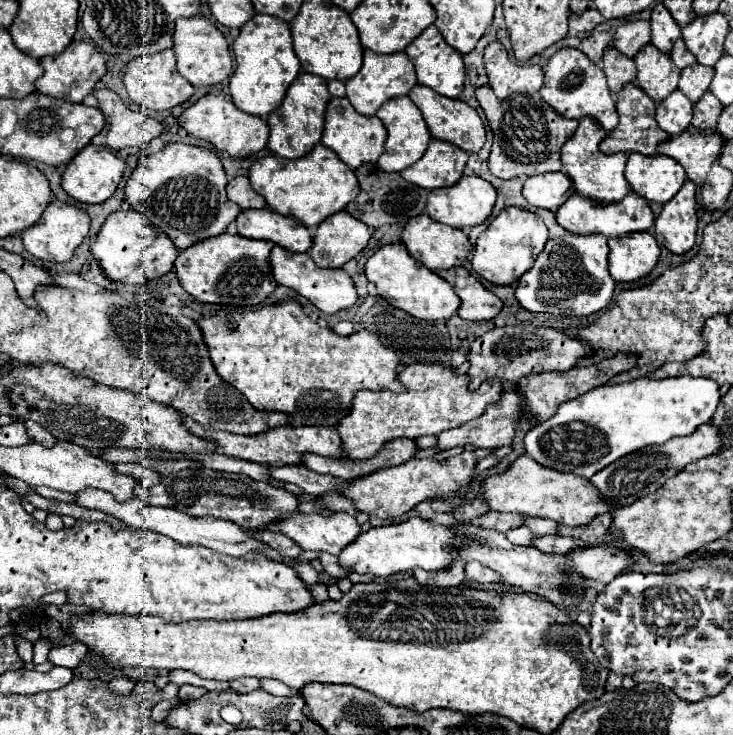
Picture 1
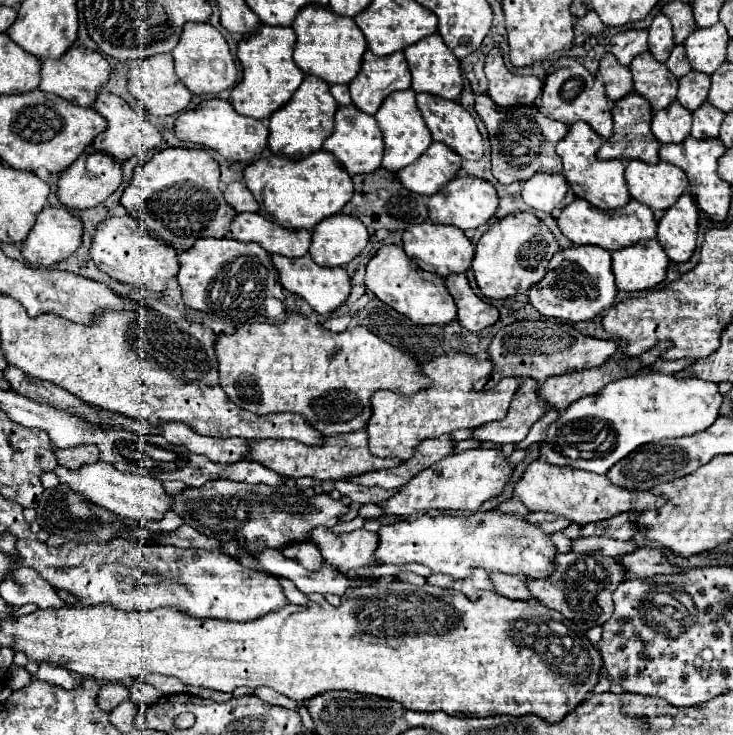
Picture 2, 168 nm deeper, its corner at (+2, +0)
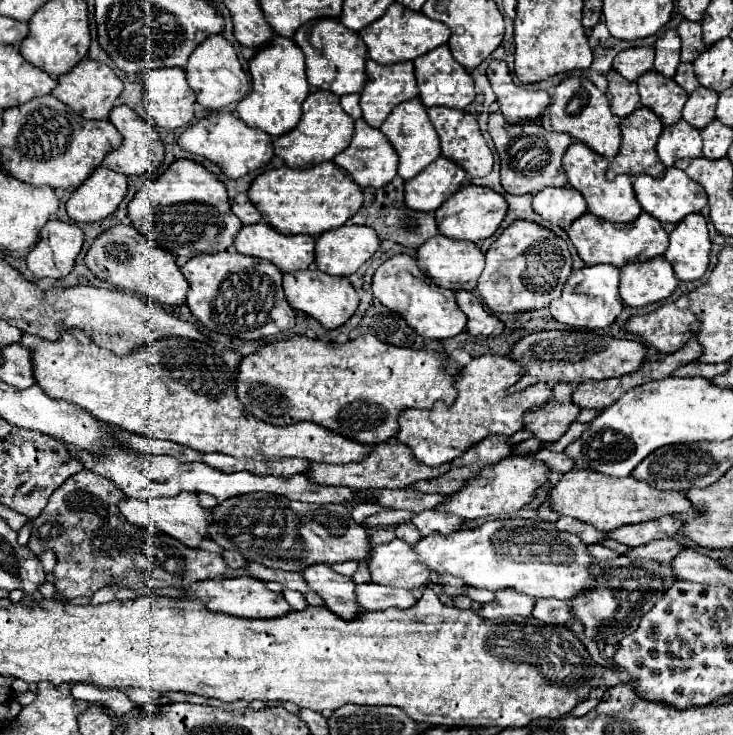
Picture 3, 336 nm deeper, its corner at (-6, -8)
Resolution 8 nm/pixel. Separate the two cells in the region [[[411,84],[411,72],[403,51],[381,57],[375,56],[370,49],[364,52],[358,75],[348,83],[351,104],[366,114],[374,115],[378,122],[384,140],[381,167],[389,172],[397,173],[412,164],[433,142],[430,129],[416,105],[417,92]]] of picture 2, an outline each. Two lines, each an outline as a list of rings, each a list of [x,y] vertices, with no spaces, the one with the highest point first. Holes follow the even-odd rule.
[[[370,49],[363,55],[362,67],[354,80],[348,83],[351,104],[366,114],[376,115],[378,108],[387,96],[393,92],[403,91],[412,84],[411,72],[403,51],[388,56],[375,56]]]
[[[407,88],[403,91],[396,91],[387,96],[378,108],[376,115],[376,122],[383,134],[384,153],[381,161],[381,167],[389,172],[397,173],[402,168],[412,164],[425,150],[432,144],[432,136],[430,129],[426,126],[424,118],[418,105],[416,105],[417,92],[413,88]]]

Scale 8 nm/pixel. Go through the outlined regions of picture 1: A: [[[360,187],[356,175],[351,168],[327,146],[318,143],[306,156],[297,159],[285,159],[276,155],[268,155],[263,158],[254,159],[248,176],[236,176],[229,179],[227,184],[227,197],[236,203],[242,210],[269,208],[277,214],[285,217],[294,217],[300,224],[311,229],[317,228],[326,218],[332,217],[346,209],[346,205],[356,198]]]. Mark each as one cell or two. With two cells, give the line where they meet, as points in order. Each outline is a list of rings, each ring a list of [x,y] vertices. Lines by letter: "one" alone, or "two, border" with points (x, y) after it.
A: two, border (246, 177), (249, 179), (251, 187), (267, 206)

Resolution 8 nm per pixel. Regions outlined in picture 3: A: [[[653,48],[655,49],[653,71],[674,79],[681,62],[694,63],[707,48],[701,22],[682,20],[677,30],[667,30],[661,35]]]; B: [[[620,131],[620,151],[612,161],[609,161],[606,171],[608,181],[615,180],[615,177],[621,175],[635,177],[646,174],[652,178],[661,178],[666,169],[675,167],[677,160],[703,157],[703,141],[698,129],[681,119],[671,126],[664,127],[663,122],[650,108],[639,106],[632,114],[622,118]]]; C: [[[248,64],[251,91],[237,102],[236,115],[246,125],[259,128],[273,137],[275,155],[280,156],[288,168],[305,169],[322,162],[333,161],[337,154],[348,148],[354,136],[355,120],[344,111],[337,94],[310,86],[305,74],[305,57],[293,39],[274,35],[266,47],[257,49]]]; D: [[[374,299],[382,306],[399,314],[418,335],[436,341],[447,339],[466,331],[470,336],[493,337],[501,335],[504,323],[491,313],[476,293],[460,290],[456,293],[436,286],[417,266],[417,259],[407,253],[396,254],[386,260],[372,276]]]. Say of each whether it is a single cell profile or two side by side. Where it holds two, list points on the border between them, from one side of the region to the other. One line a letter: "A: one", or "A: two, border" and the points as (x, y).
A: two, border (677, 30), (680, 39), (681, 61)
B: two, border (665, 127), (657, 137), (655, 152), (657, 158), (667, 168)
C: two, border (313, 89), (302, 102), (301, 116), (298, 123), (289, 131), (273, 138)
D: two, border (455, 293), (455, 301), (466, 317), (465, 330)

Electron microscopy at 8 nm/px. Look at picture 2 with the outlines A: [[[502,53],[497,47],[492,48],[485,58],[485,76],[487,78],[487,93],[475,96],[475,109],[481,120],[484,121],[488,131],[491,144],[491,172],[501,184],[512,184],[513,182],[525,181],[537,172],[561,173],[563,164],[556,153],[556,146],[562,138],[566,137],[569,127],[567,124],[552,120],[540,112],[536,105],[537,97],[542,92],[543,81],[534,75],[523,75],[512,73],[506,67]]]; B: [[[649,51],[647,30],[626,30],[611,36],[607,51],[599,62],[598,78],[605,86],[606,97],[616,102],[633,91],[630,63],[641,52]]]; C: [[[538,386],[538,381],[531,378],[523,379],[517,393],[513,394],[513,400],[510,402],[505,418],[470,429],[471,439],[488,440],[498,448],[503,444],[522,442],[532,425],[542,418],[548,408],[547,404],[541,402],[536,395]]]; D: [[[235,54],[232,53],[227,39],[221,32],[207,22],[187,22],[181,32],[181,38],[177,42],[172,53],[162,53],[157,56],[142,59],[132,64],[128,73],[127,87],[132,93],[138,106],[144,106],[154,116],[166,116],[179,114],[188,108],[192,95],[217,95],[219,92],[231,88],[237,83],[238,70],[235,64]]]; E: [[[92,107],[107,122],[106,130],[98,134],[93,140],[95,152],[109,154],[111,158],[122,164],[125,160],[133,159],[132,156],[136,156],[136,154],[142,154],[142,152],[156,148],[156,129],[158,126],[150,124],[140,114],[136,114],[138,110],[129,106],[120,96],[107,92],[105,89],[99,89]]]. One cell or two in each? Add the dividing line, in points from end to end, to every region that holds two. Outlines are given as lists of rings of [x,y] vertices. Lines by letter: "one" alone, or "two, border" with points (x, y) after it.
A: two, border (486, 95), (503, 106), (535, 104)
B: two, border (607, 51), (622, 64), (629, 66)
C: one
D: two, border (172, 53), (174, 73), (192, 94)
E: one

